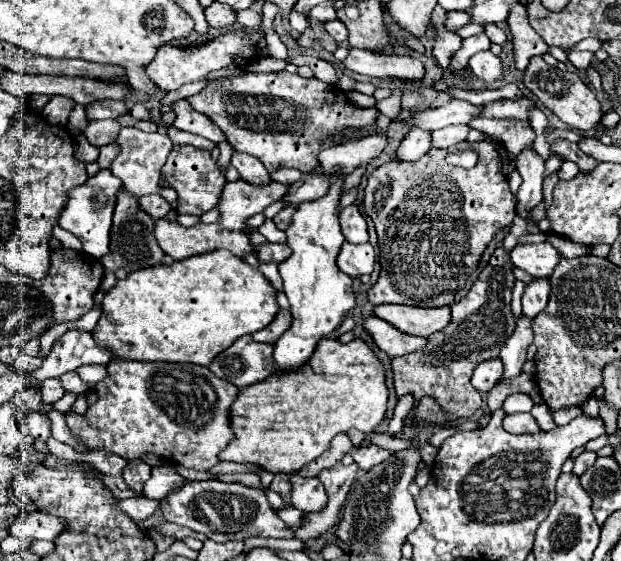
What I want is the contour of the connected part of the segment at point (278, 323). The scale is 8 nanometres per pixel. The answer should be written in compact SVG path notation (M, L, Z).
M280 310L276 314L276 318L272 320L272 324L266 330L256 332L252 338L256 342L266 342L266 344L276 344L276 340L290 328L290 312L288 310Z

